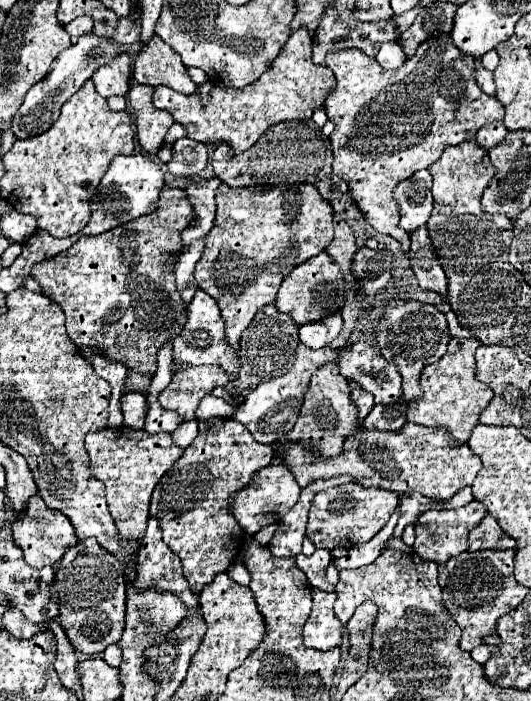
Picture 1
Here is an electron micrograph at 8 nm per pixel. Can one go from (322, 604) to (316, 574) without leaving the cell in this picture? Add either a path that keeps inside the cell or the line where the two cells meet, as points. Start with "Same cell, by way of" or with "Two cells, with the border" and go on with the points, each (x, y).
Two cells, with the border (312, 589), (324, 590), (329, 592), (335, 591)

